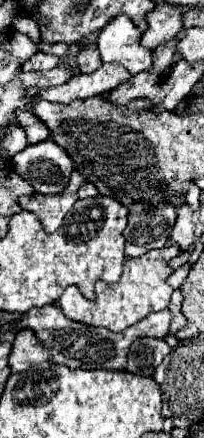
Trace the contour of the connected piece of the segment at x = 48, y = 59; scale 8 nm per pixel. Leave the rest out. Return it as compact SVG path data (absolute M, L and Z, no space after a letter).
M38 52L34 58L30 58L28 62L24 62L24 72L48 72L56 64L58 64L58 58L56 56Z

